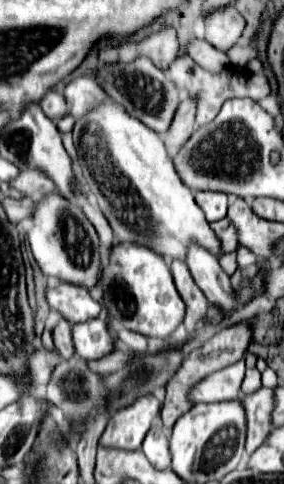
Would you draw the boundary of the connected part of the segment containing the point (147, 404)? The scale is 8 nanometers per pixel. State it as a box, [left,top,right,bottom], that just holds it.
[99,394,159,450]

